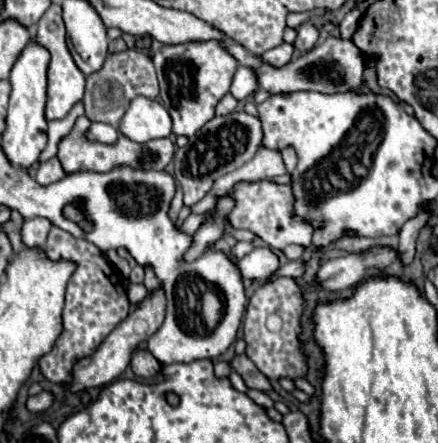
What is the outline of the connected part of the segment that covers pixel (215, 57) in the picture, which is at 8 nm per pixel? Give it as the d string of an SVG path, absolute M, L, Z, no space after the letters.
M216 39L162 45L154 53L152 61L160 81L160 99L174 121L176 137L192 137L216 115L216 105L228 93L238 67L238 61Z

